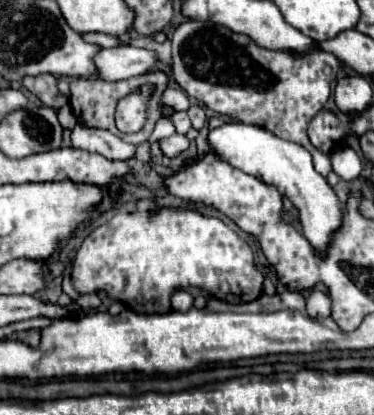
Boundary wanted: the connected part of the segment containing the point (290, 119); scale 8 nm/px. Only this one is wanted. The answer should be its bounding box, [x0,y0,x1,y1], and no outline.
[172,20,340,154]

